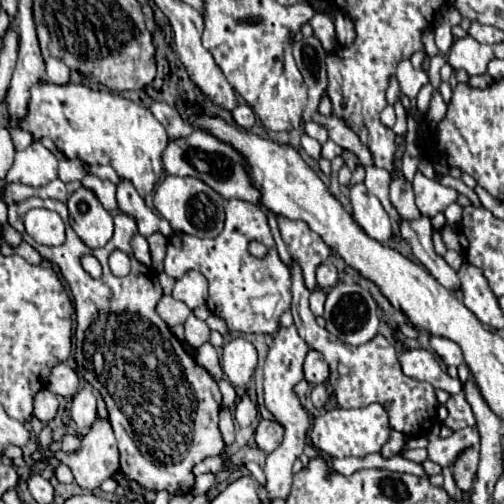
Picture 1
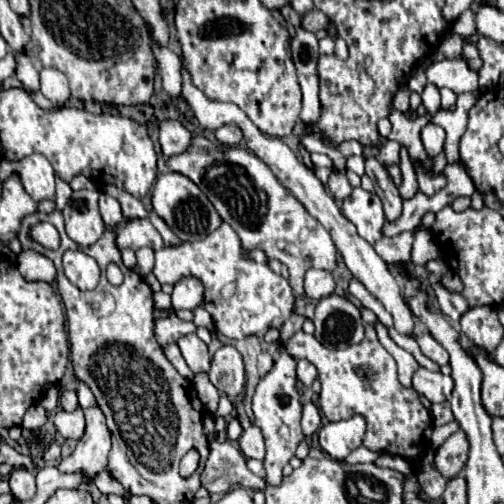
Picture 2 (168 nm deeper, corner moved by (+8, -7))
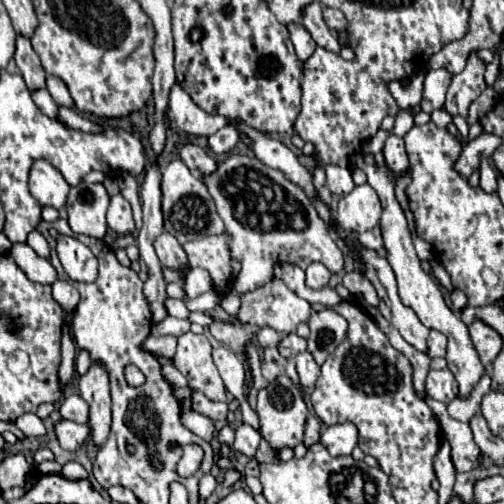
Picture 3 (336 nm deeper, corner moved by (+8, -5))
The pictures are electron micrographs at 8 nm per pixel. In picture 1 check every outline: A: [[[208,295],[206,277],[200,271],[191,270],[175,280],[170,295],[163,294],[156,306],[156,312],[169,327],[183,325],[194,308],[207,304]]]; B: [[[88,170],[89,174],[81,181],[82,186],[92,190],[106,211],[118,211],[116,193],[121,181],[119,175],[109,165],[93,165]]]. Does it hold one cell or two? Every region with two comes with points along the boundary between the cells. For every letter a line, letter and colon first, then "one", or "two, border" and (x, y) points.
A: two, border (171, 293), (181, 300), (191, 310)
B: two, border (89, 174), (93, 173), (99, 178), (107, 179), (116, 186)

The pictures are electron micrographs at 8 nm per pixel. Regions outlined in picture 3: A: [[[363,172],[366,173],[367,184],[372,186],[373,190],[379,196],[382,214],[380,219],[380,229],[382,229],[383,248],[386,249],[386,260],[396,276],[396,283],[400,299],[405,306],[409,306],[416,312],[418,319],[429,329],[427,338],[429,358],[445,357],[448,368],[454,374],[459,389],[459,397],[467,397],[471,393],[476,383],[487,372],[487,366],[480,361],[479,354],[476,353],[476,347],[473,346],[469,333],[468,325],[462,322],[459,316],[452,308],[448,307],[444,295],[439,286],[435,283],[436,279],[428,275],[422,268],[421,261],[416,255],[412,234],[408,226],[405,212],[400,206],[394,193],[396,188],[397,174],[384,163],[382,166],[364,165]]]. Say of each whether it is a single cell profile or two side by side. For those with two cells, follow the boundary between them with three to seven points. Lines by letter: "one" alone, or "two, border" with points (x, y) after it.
A: two, border (429, 329), (437, 329), (446, 337), (445, 357)

